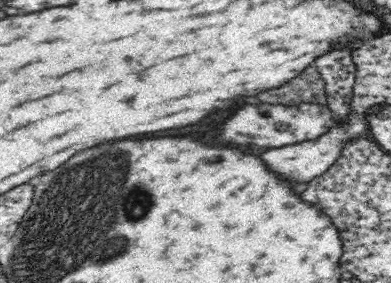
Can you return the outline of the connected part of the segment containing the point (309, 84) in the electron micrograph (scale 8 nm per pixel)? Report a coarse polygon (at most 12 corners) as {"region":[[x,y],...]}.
{"region":[[310,66],[290,84],[258,94],[268,104],[327,106],[325,82]]}

